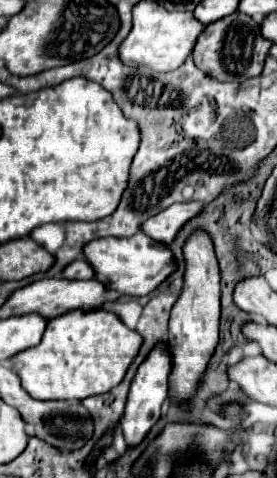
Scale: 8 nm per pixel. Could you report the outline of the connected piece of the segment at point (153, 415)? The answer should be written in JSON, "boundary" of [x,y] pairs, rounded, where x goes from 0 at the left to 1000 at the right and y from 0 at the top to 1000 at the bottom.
{"boundary":[[[599,722],[563,726],[534,751],[498,768],[477,805],[469,805],[469,822],[462,822],[462,839],[455,839],[455,856],[433,872],[433,902],[448,910],[455,935],[491,935],[520,923],[520,914],[534,910],[534,902],[549,897],[549,889],[578,877],[585,864],[585,843],[606,835],[606,780],[621,772],[614,764],[614,738],[599,730]]]}

